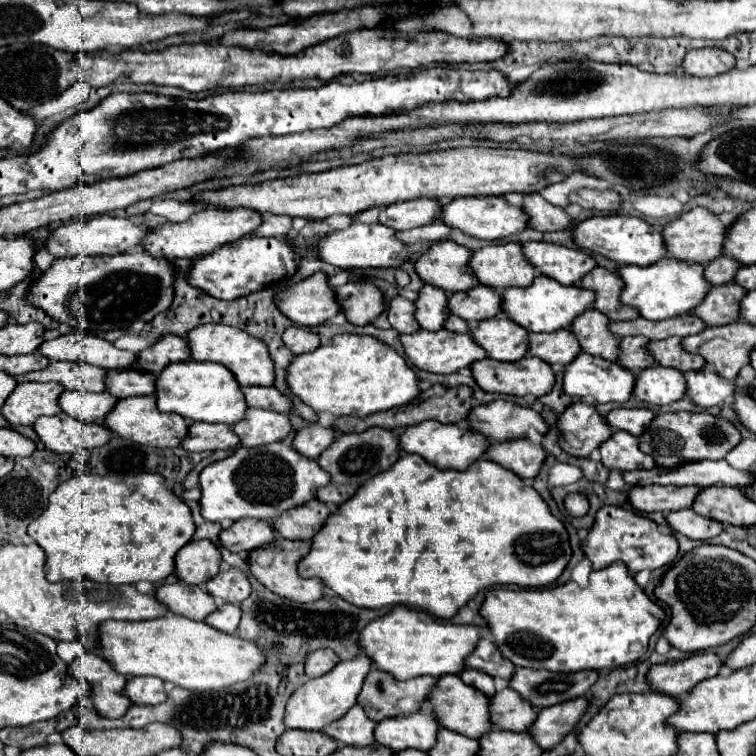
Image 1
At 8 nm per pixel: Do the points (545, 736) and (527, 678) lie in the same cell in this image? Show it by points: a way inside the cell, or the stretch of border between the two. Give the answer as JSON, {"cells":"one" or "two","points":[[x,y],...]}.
{"cells":"two","points":[[539,710],[589,694]]}

